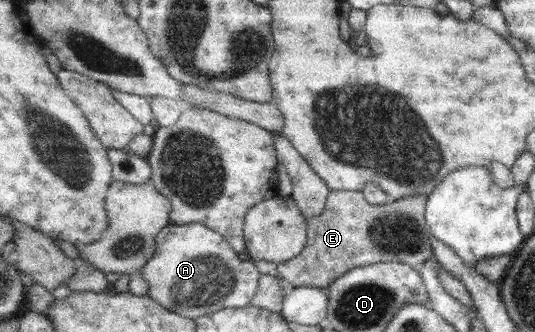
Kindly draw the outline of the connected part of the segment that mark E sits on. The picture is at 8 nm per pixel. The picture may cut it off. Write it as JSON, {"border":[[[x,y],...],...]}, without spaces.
{"border":[[[331,190],[323,212],[317,217],[305,218],[306,243],[301,253],[278,265],[278,272],[288,288],[315,286],[325,289],[333,280],[347,271],[375,262],[403,262],[419,270],[433,257],[431,231],[425,220],[428,195],[413,195],[390,201],[384,205],[370,205],[360,191]]]}

